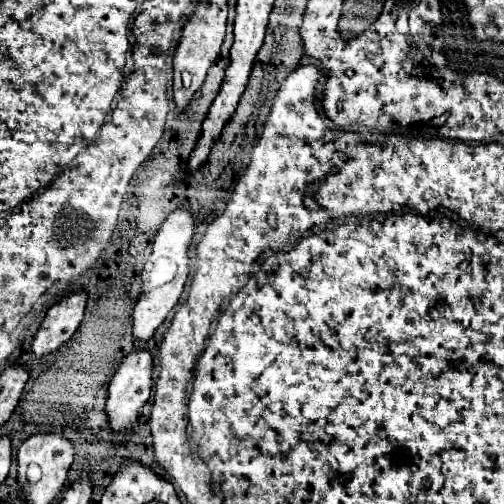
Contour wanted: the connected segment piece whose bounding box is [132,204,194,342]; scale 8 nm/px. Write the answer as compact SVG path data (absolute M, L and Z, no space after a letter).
M184 204L182 208L178 208L176 212L172 212L166 222L160 226L156 240L154 240L154 250L142 270L142 292L136 300L134 312L132 312L132 338L136 342L148 342L156 328L166 320L168 312L176 306L186 278L188 278L188 246L192 242L192 234L194 234L194 222L192 216L188 212L188 204Z

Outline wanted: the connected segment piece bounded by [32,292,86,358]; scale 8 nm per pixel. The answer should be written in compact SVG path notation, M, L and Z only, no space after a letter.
M86 292L72 294L56 302L44 316L32 342L34 356L46 356L58 350L76 332L86 308Z

